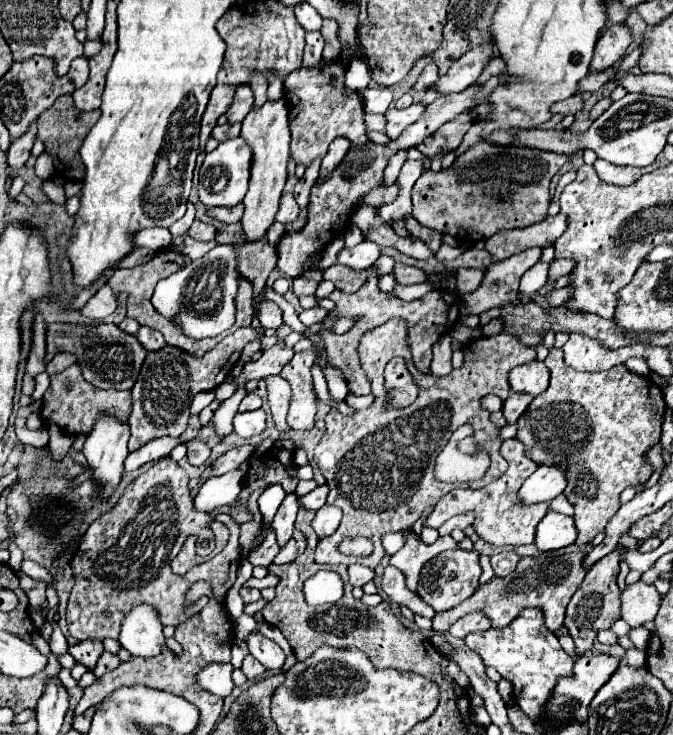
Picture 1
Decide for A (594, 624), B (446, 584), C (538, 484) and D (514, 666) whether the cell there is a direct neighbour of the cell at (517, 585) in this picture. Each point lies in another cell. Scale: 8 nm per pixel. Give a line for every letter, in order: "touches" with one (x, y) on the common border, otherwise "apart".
A: touches (571, 597)
B: touches (459, 603)
C: apart
D: touches (526, 608)

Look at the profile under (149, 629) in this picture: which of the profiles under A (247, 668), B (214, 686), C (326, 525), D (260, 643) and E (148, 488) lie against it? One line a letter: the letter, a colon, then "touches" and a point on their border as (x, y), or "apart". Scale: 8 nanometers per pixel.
A: apart
B: apart
C: apart
D: apart
E: touches (136, 606)

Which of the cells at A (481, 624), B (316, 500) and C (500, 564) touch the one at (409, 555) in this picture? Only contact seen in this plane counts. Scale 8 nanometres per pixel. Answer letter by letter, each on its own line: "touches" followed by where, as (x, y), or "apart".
A: apart
B: apart
C: apart

